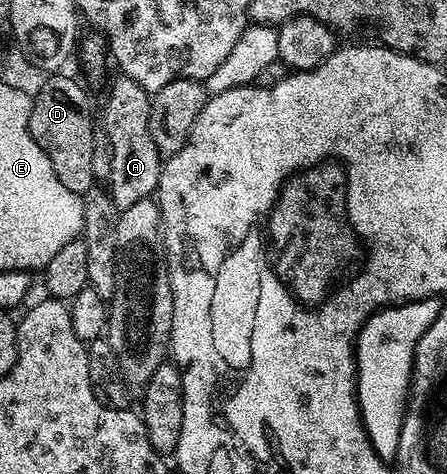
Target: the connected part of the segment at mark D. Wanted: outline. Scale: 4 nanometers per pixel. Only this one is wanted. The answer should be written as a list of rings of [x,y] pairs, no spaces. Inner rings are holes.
[[[53,74],[49,80],[33,96],[33,109],[29,119],[31,138],[51,158],[51,166],[67,186],[67,190],[85,194],[89,187],[95,184],[91,170],[91,154],[93,153],[93,126],[95,117],[89,109],[89,96],[65,74]]]

